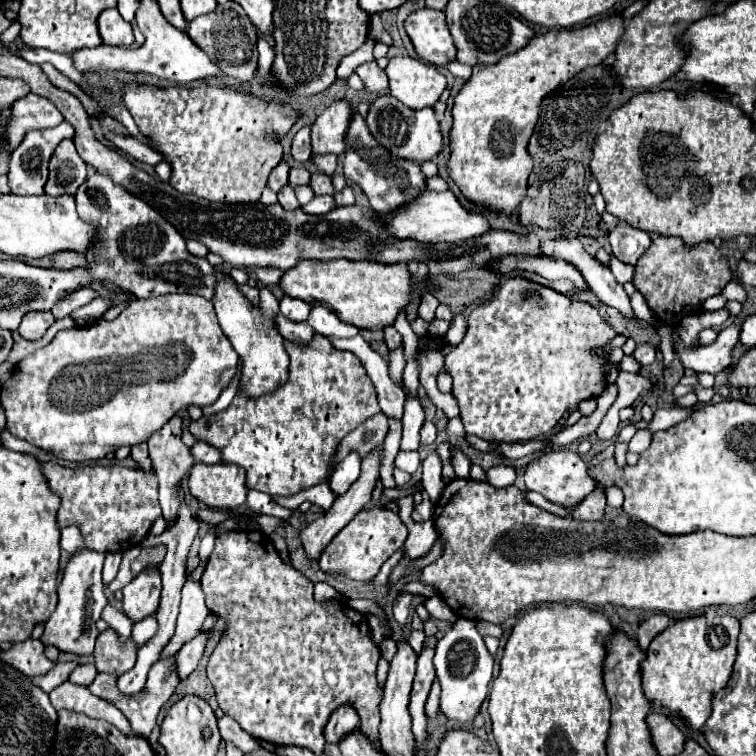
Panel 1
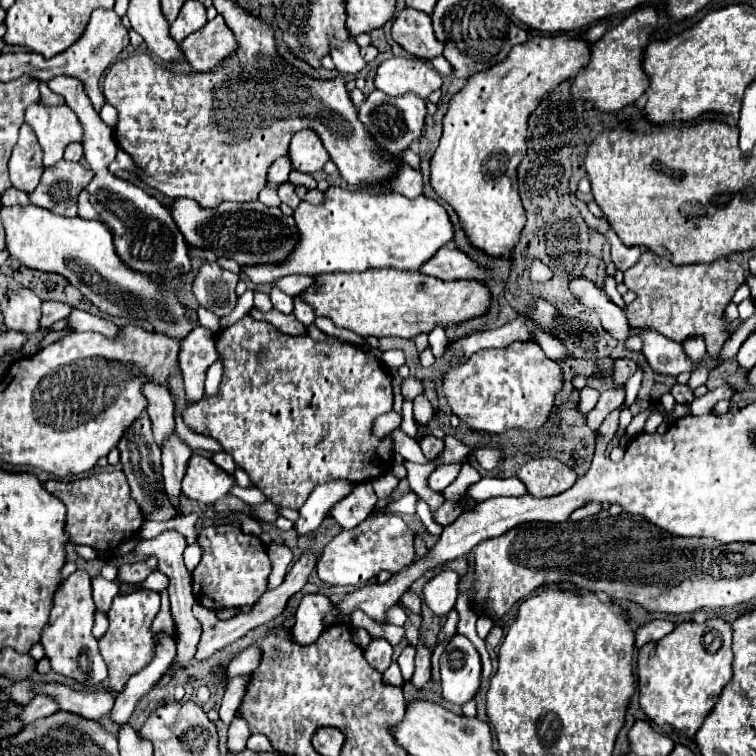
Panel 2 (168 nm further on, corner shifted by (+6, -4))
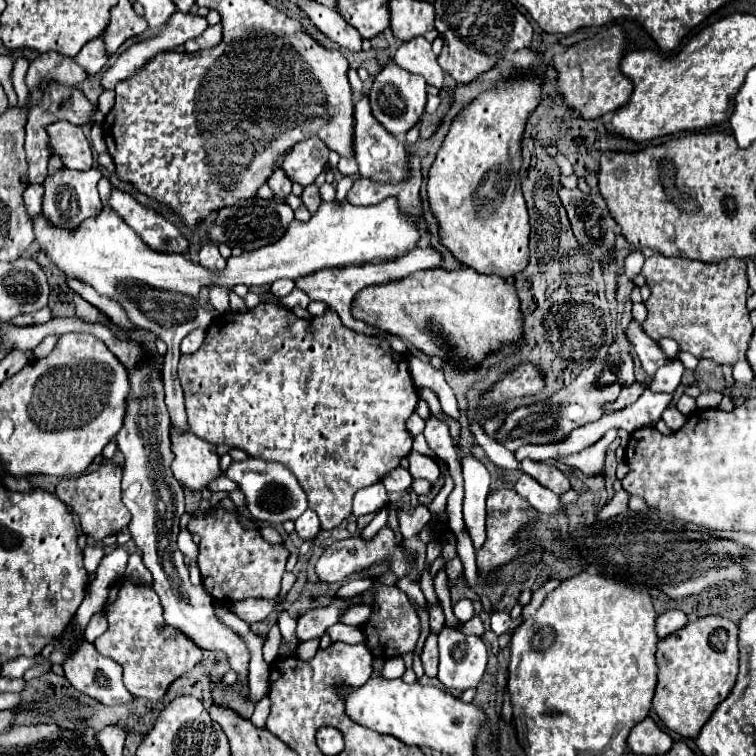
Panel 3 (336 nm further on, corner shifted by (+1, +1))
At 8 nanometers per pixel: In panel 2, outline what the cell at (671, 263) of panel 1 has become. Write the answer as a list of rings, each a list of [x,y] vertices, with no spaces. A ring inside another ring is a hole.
[[[642,248],[640,260],[624,272],[623,283],[636,292],[636,300],[626,308],[626,318],[634,328],[654,328],[676,342],[684,342],[688,336],[702,336],[706,352],[716,356],[728,334],[722,310],[744,280],[744,268],[730,258],[718,258],[710,264],[674,266],[670,260]]]

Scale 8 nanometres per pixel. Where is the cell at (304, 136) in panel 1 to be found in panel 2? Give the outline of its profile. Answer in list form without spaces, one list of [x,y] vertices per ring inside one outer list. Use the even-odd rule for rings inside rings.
[[[286,154],[286,156],[278,158],[278,160],[272,164],[270,174],[268,174],[268,182],[270,182],[270,184],[282,184],[282,182],[288,182],[290,170],[292,170],[292,162],[290,162],[290,158],[288,158],[288,154]]]

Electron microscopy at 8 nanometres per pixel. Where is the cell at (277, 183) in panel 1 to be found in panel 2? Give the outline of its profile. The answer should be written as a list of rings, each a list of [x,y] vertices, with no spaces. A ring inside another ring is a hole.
[[[284,182],[282,186],[278,186],[278,196],[280,196],[280,200],[282,200],[284,204],[288,204],[290,208],[296,208],[298,202],[300,202],[300,198],[298,198],[296,192],[294,192],[294,184],[290,184],[290,182]]]

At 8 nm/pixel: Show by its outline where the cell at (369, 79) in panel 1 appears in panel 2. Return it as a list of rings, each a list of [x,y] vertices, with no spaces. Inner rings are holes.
[[[354,38],[350,42],[334,42],[334,54],[330,56],[336,64],[336,70],[342,74],[358,74],[366,66]]]

